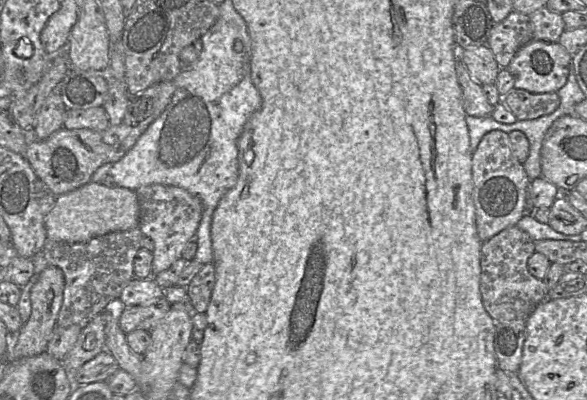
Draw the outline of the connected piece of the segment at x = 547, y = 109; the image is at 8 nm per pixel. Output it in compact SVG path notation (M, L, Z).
M514 87L502 97L502 102L518 121L523 121L552 113L559 106L560 99L557 92L530 93Z

